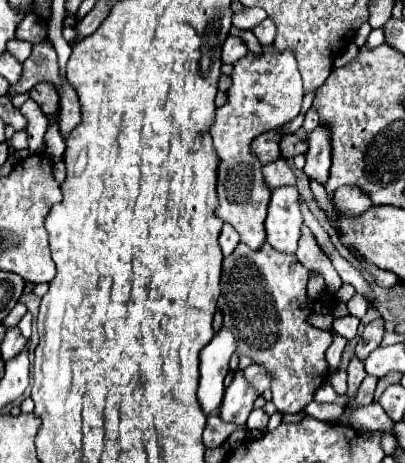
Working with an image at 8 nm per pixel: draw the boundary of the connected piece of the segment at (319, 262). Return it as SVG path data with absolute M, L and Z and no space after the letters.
M304 224L302 226L302 236L300 236L300 244L296 250L296 258L308 268L308 270L318 270L324 280L326 280L326 290L330 294L334 294L340 286L342 280L338 276L338 272L334 270L334 266L330 264L330 258L324 254L324 250L318 246L314 234L310 232L310 228Z

